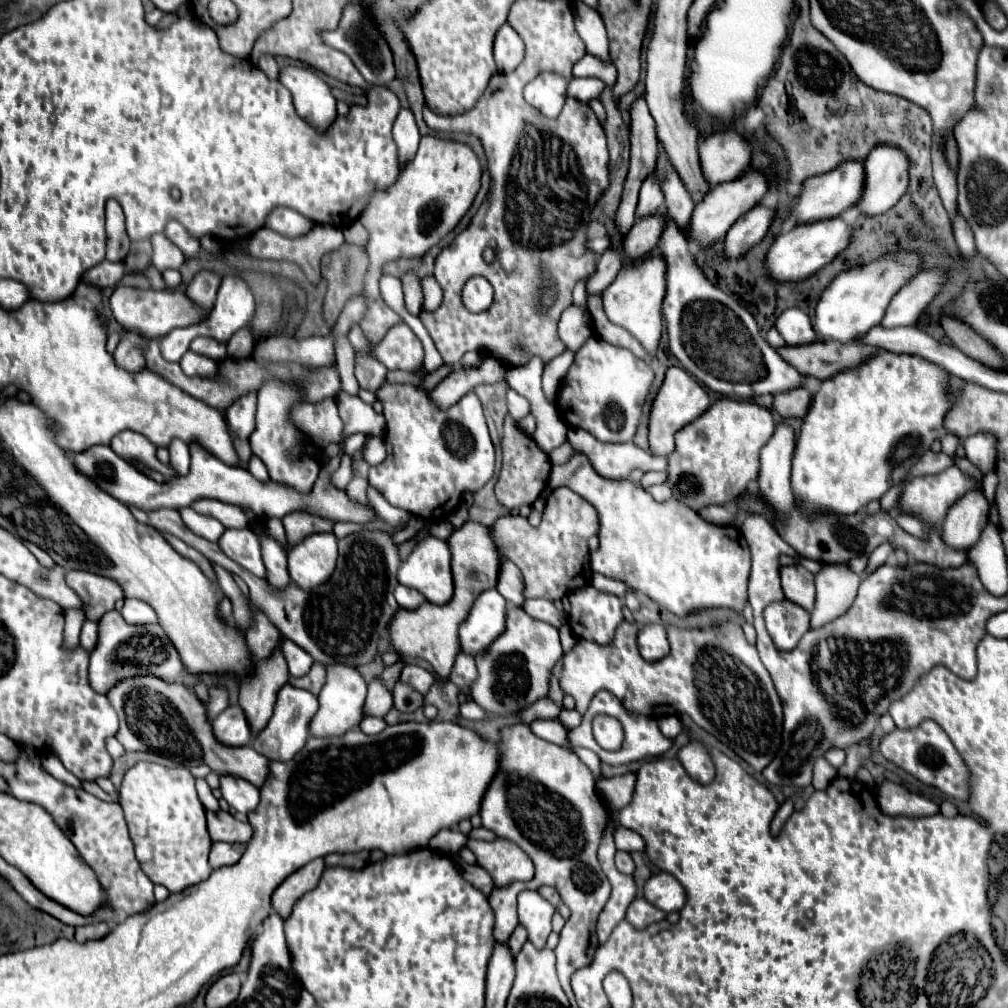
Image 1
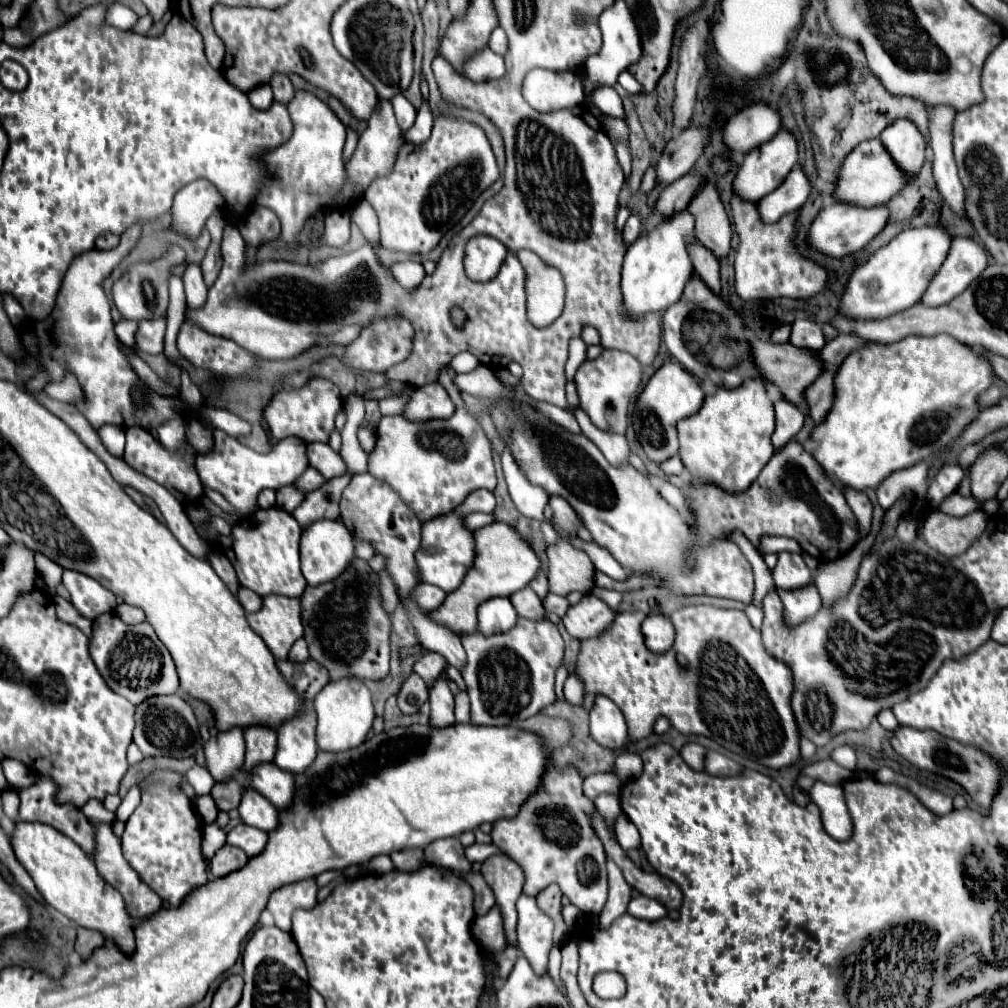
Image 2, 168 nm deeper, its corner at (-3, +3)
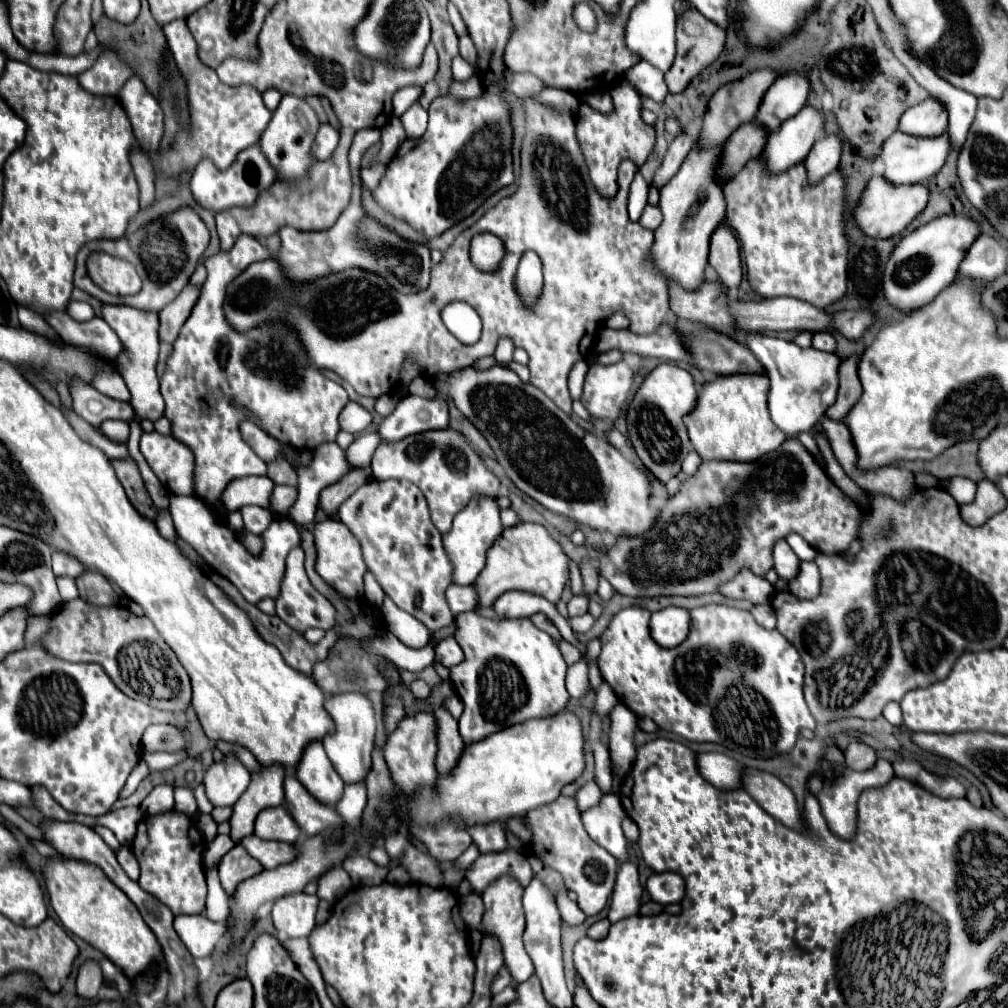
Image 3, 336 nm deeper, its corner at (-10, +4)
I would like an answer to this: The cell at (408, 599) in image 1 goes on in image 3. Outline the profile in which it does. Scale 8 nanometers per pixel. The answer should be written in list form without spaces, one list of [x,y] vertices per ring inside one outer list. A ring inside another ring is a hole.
[[[452,584],[446,590],[446,600],[450,604],[452,614],[460,614],[460,612],[470,612],[478,608],[478,596],[476,596],[476,588],[474,586],[458,586]]]

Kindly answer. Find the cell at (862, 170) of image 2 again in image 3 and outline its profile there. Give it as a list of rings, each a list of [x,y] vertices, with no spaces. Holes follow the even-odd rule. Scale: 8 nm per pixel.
[[[894,132],[886,144],[882,146],[880,158],[886,164],[884,178],[890,180],[892,184],[916,184],[932,178],[946,162],[952,146],[948,140],[948,134],[940,134],[936,138],[918,138],[918,136],[908,136],[904,132]]]

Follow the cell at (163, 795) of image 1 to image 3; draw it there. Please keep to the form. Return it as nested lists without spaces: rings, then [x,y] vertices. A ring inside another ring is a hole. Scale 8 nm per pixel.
[[[164,812],[144,818],[132,844],[132,852],[140,864],[140,888],[166,904],[174,916],[202,914],[206,908],[206,876],[202,870],[204,836],[194,822],[180,812]]]

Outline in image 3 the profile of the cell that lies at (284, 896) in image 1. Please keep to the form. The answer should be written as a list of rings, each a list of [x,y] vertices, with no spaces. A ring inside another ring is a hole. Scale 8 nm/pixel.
[[[290,894],[274,902],[272,922],[282,938],[306,938],[316,924],[318,896]]]

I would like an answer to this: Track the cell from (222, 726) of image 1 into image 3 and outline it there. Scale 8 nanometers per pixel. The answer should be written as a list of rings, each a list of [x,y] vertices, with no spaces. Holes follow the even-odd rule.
[[[226,756],[222,762],[214,762],[204,776],[206,796],[214,808],[232,806],[246,792],[248,784],[250,774],[234,756]]]

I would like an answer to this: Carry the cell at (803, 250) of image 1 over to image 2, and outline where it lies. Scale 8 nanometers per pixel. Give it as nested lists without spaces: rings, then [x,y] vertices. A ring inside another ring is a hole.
[[[831,203],[825,209],[821,209],[817,213],[817,217],[813,219],[809,233],[807,233],[809,245],[827,257],[841,259],[841,253],[851,255],[851,253],[863,249],[885,227],[887,217],[889,217],[889,211],[885,205],[875,207],[875,209],[863,209],[863,207],[855,207],[855,205]]]

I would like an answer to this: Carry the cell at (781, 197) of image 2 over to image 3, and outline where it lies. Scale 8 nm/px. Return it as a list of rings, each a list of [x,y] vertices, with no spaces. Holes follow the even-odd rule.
[[[826,134],[822,140],[814,144],[810,154],[806,156],[808,180],[820,182],[826,174],[830,174],[840,164],[842,140],[836,134]]]

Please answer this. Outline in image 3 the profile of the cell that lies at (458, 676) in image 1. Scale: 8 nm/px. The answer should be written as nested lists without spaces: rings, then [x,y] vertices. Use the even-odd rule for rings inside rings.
[[[370,480],[338,508],[338,516],[360,540],[366,568],[398,608],[418,618],[430,632],[454,622],[444,600],[444,592],[452,584],[452,562],[444,550],[442,534],[430,520],[420,488],[408,480]]]

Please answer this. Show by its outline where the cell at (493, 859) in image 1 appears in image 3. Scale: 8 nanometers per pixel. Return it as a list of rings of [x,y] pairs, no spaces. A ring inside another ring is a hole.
[[[502,876],[498,878],[494,884],[490,884],[486,888],[486,892],[482,894],[482,900],[486,904],[486,912],[482,918],[482,932],[494,936],[500,946],[502,946],[502,956],[504,956],[504,966],[508,968],[512,980],[516,984],[528,980],[534,974],[534,966],[530,956],[524,950],[522,944],[522,934],[524,934],[524,910],[522,910],[522,886],[510,878],[510,876]]]

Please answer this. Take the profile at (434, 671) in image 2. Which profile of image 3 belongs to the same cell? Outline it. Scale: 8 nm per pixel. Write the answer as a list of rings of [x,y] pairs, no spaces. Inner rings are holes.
[[[448,636],[448,638],[440,640],[434,650],[436,650],[436,662],[440,662],[446,668],[450,668],[454,664],[460,664],[460,660],[462,660],[462,648],[458,646],[454,636]]]

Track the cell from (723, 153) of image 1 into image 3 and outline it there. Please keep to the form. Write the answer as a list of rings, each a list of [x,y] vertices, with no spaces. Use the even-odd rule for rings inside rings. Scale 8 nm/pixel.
[[[788,72],[780,76],[762,98],[756,116],[758,124],[762,124],[768,130],[778,130],[782,122],[786,122],[804,108],[808,94],[810,94],[810,80],[804,74]]]

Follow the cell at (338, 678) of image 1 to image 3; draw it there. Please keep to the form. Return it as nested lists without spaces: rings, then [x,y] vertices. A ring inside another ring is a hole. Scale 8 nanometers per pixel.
[[[340,694],[326,700],[326,710],[336,724],[336,732],[324,738],[324,750],[334,764],[336,772],[344,780],[344,784],[358,784],[366,780],[372,764],[372,750],[374,750],[374,734],[376,734],[376,720],[370,700],[364,694]]]

